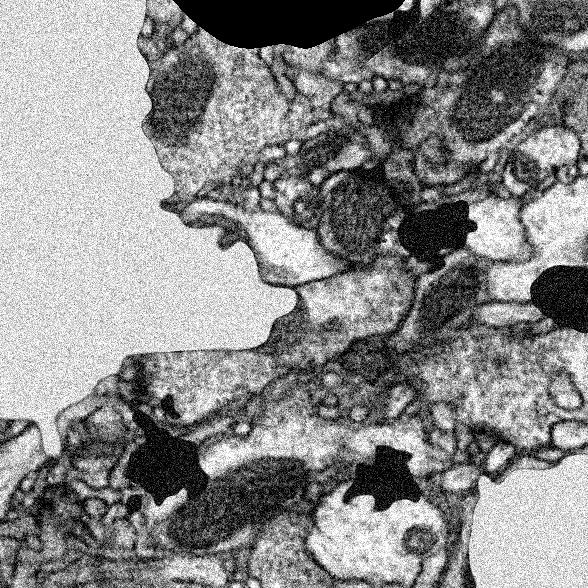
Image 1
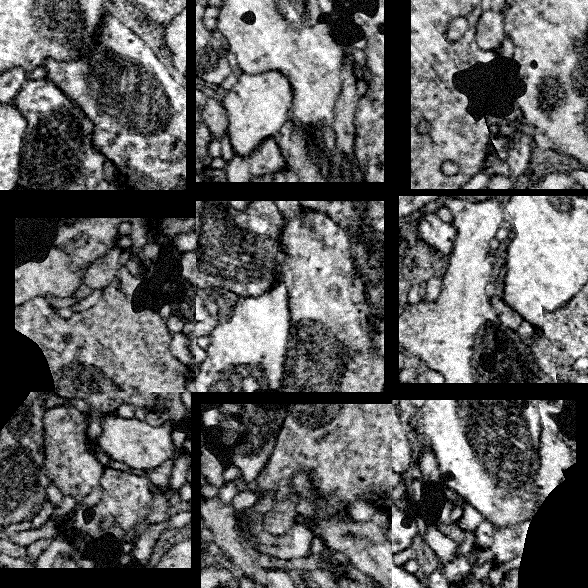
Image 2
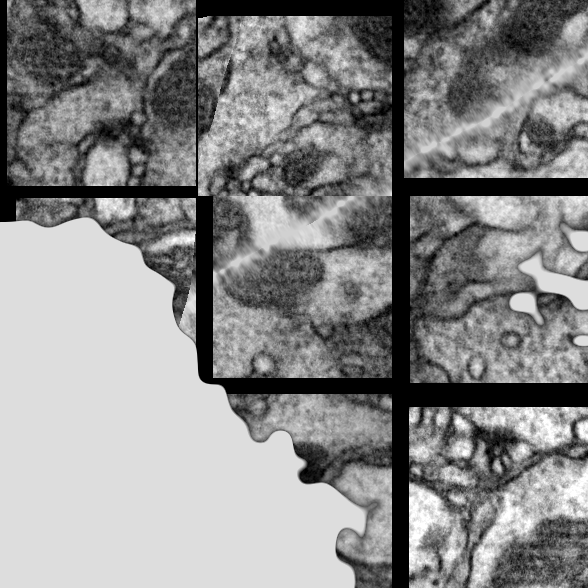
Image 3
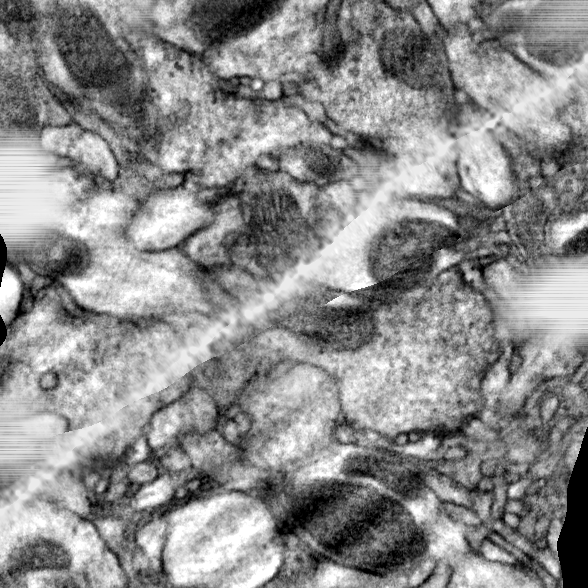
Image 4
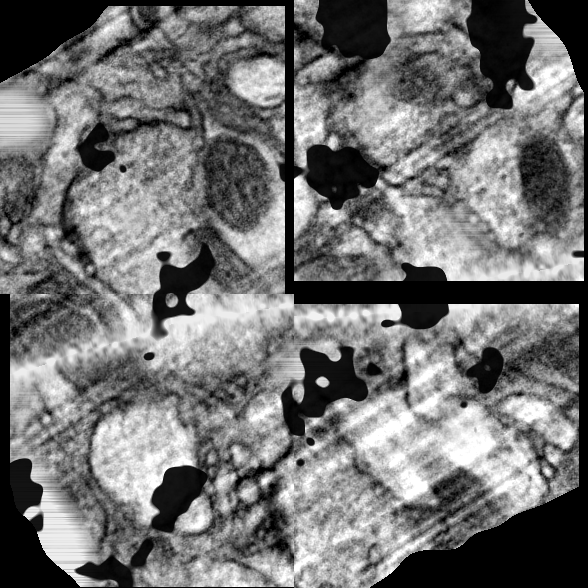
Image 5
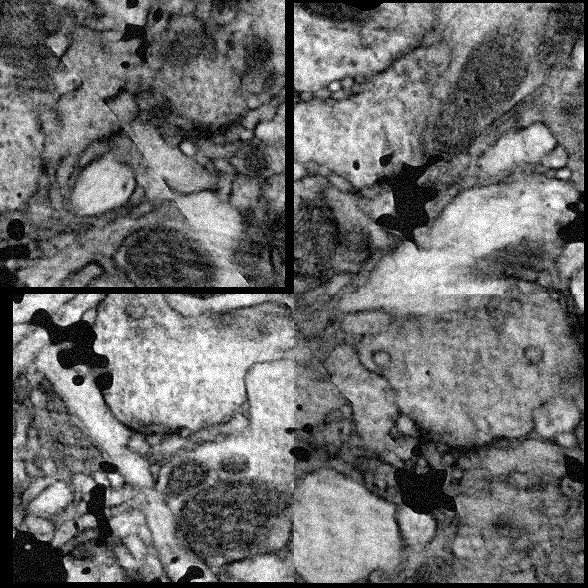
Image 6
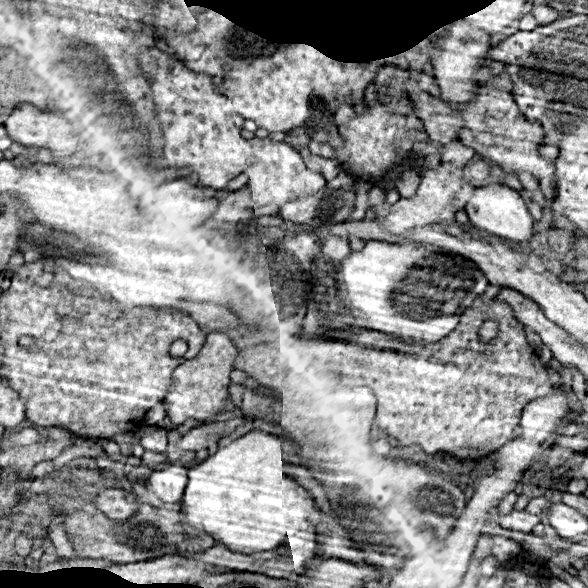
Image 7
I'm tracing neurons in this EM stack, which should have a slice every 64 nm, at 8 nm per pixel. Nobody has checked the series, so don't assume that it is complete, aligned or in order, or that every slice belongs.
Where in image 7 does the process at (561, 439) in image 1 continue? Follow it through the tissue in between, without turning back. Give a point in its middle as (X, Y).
(1, 403)

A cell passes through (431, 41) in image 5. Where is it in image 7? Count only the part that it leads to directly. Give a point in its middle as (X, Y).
(425, 79)

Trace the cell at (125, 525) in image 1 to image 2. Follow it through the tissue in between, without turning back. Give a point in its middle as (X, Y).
(507, 544)

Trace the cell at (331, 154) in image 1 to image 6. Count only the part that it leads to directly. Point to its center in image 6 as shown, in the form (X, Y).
(255, 159)

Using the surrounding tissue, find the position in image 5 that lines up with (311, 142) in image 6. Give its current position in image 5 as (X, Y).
(413, 230)

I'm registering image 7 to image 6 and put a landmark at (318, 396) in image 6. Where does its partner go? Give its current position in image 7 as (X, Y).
(264, 359)

